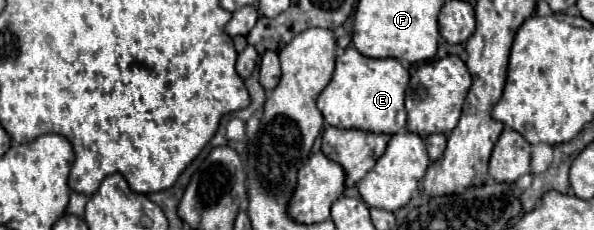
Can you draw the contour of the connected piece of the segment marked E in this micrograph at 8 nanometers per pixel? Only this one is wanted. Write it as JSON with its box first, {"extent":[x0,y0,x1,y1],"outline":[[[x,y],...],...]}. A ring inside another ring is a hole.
{"extent":[318,46,408,134],"outline":[[[348,46],[336,58],[336,70],[330,84],[318,96],[318,110],[326,124],[342,130],[364,130],[374,134],[398,134],[406,126],[404,94],[408,86],[408,72],[394,58],[366,58],[356,48]]]}

